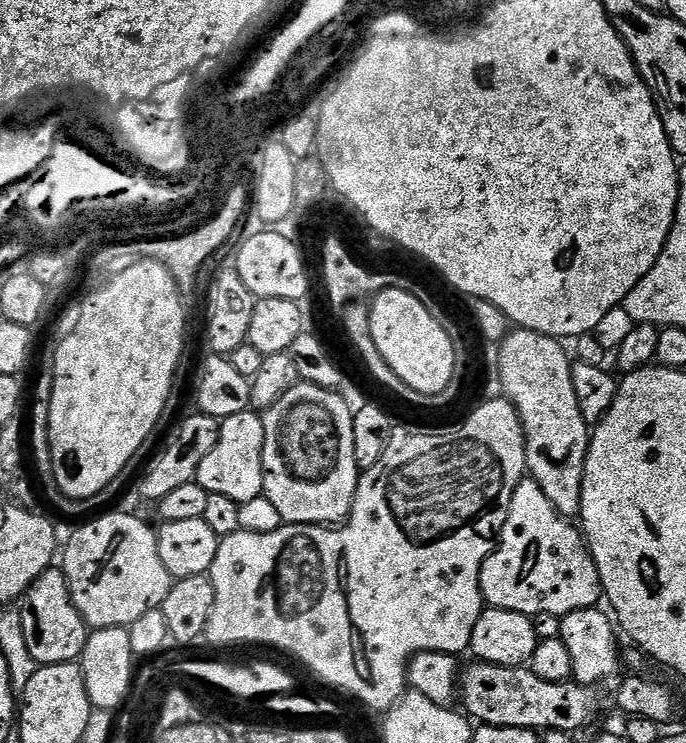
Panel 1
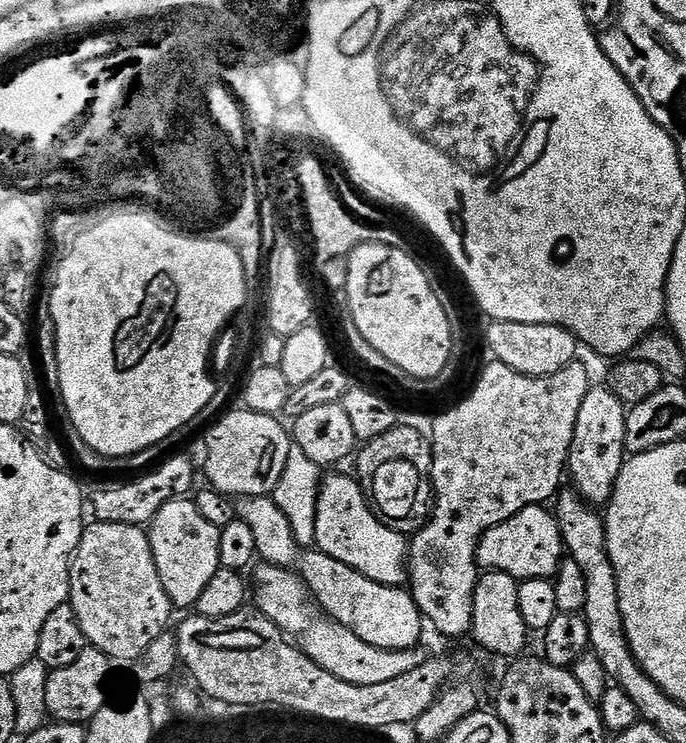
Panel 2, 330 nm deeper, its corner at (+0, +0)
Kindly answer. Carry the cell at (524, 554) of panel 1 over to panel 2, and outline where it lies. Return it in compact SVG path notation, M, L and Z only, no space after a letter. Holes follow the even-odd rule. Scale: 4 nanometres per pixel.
M544 506L523 508L517 516L494 526L485 532L476 547L479 567L494 572L510 574L517 582L521 580L546 580L555 577L560 570L560 561L565 559L564 539L560 537L557 517Z

